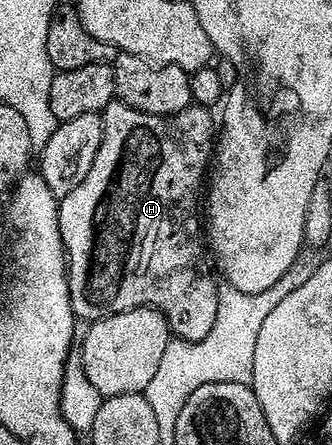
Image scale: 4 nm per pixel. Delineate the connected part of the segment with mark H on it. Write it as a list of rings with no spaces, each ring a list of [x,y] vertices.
[[[112,101],[101,114],[103,132],[97,155],[93,157],[93,165],[89,165],[89,173],[85,173],[85,181],[81,181],[81,185],[77,185],[77,189],[73,189],[68,195],[59,199],[59,233],[66,260],[67,289],[71,312],[75,314],[76,320],[94,321],[109,317],[113,313],[125,313],[129,309],[154,307],[165,317],[170,334],[174,338],[186,339],[188,343],[196,343],[209,333],[209,329],[213,329],[213,321],[217,319],[217,305],[219,304],[219,287],[217,282],[215,283],[216,276],[214,274],[211,276],[207,272],[206,265],[203,264],[205,239],[201,234],[201,188],[204,186],[205,176],[208,174],[209,164],[213,159],[213,148],[217,142],[216,116],[214,119],[208,108],[198,105],[189,106],[181,113],[172,115],[150,115],[118,101]]]

